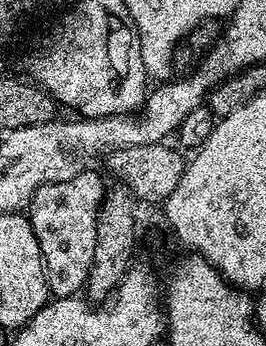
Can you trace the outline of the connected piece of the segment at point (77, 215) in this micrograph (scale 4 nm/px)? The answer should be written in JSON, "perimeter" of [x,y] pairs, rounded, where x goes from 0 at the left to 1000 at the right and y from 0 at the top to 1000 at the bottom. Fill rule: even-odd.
{"perimeter":[[[293,494],[278,517],[233,529],[147,535],[124,558],[117,590],[98,604],[98,624],[120,645],[120,665],[143,691],[143,714],[165,751],[165,795],[180,803],[180,841],[199,861],[263,858],[297,850],[327,827],[331,786],[353,749],[353,702],[368,691],[368,627],[376,592],[391,584],[398,532],[361,500]]]}

